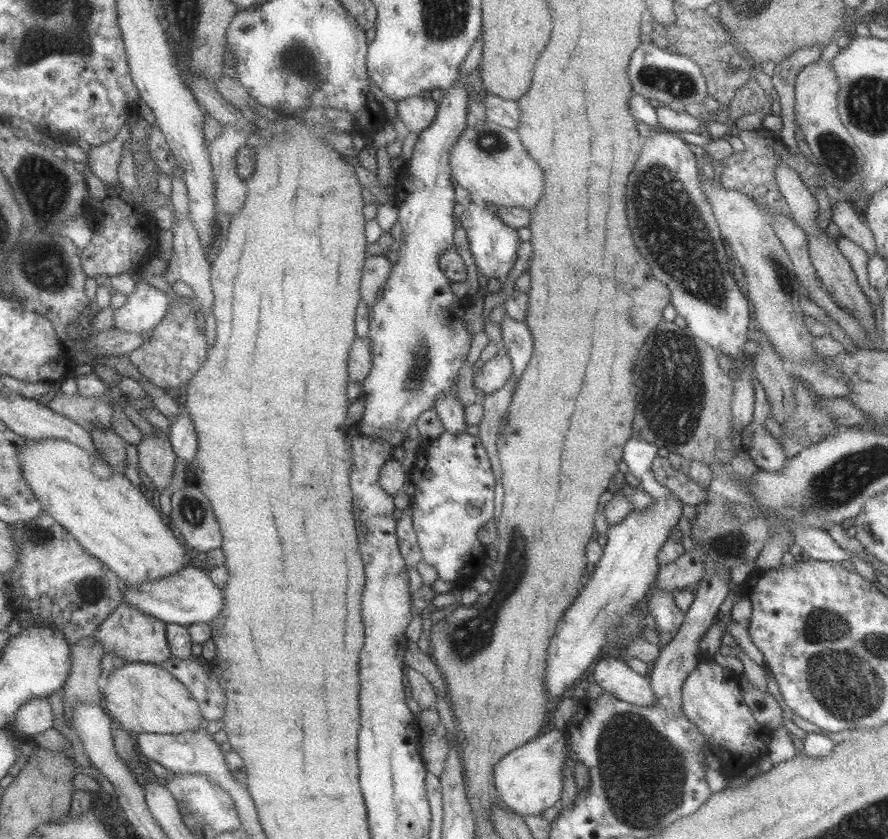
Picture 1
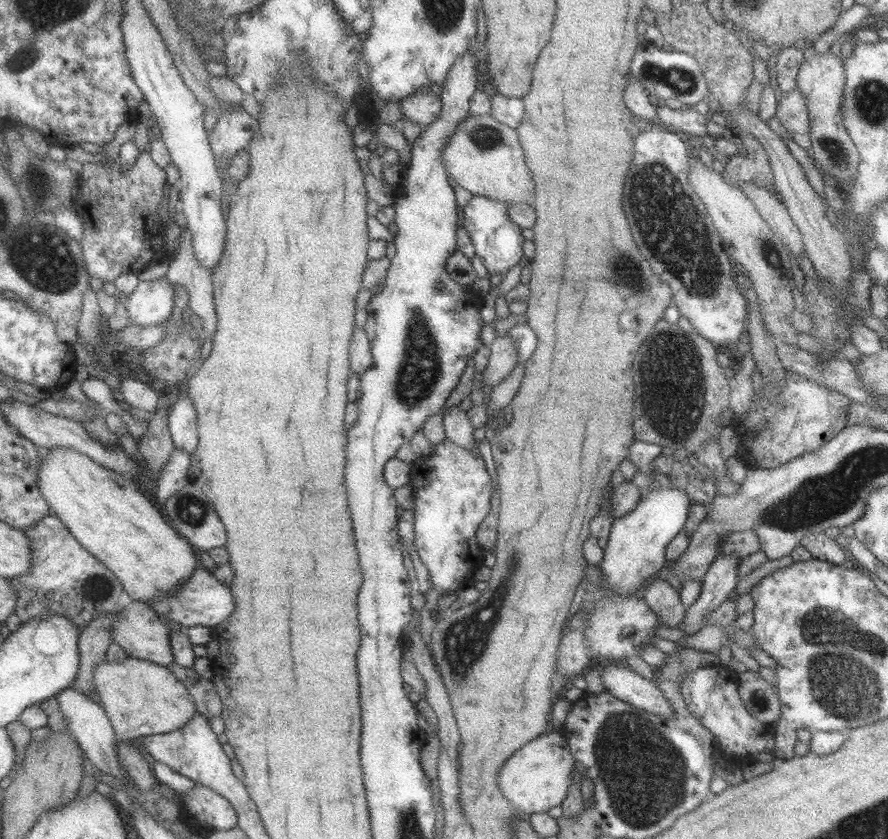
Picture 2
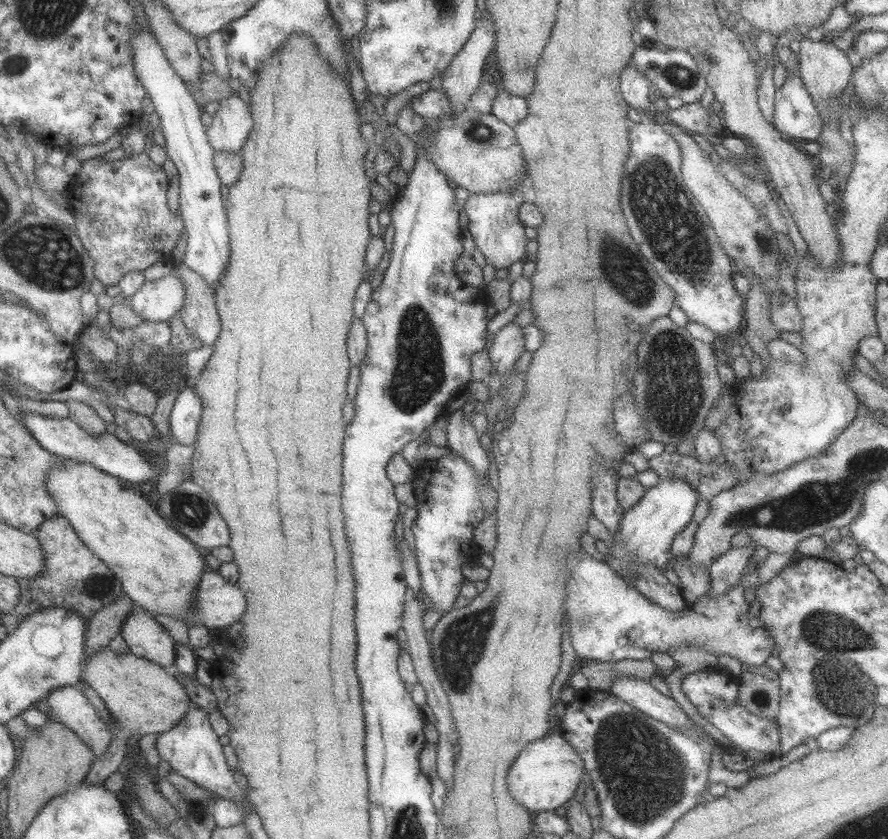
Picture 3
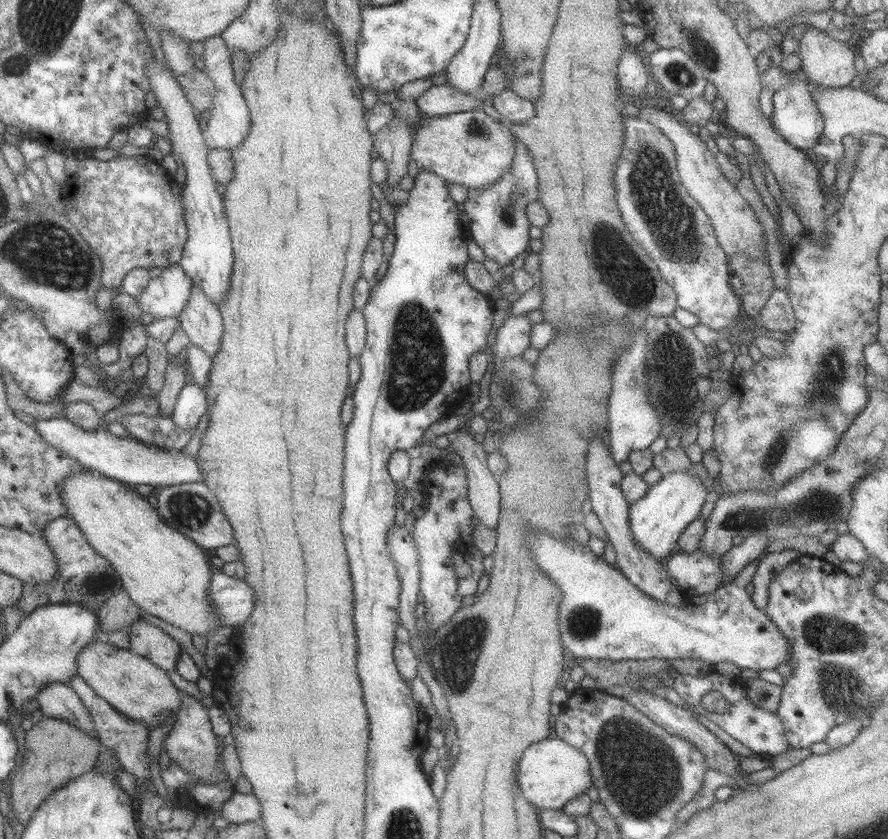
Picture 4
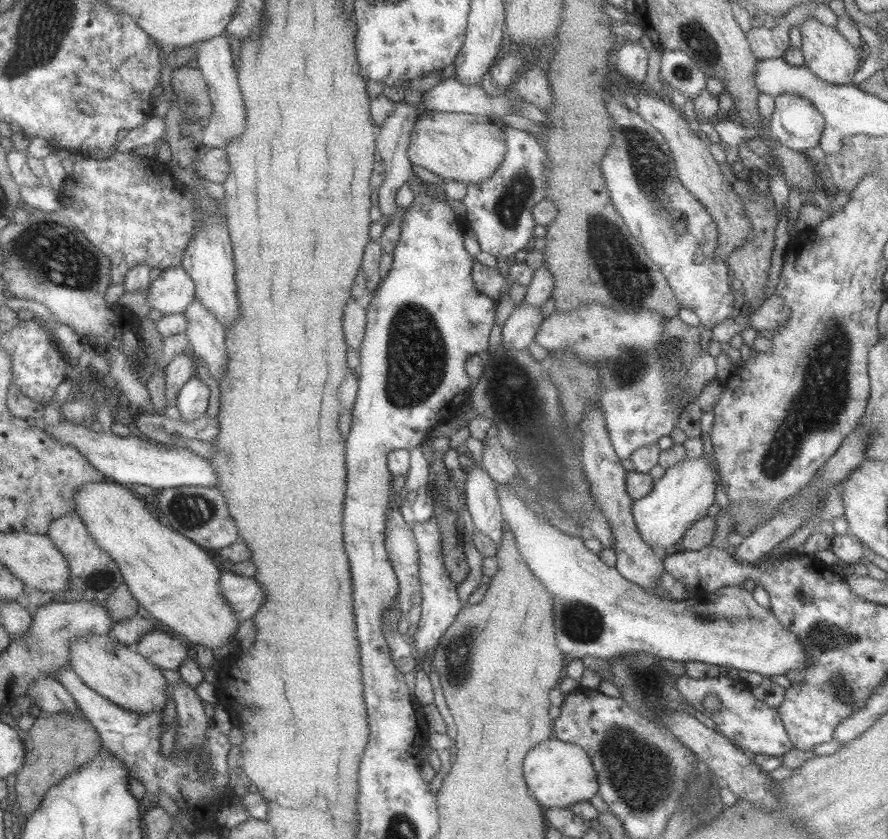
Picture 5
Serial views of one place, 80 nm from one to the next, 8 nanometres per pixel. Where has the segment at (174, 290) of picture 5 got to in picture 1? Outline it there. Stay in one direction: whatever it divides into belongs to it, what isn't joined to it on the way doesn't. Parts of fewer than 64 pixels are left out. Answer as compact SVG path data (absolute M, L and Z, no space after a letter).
M138 279L133 292L114 311L112 328L123 332L148 331L161 322L169 304L161 291Z

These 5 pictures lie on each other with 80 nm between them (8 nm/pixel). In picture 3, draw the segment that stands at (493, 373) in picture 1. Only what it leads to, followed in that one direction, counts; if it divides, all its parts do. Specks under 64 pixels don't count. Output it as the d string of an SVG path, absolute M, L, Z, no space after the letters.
M509 322L495 333L488 348L488 359L492 369L500 376L510 370L524 351L522 328Z

